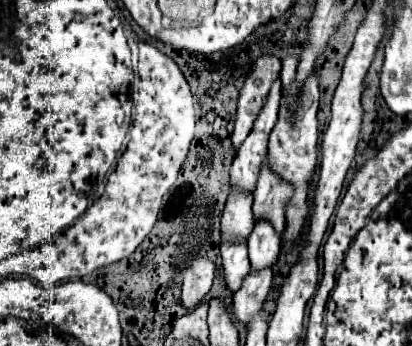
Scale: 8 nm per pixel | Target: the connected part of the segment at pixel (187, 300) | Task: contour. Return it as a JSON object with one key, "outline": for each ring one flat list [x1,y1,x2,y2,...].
{"outline":[[200,256,192,262,190,268,186,268,182,272,184,282,182,282,182,306,186,310,192,310,194,306,198,306,204,296,210,292,212,280,214,280,214,262,210,262,208,258]]}

